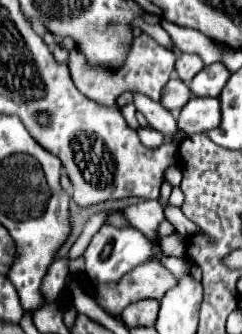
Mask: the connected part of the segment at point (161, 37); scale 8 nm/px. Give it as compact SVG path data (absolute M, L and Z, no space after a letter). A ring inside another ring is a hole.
M133 19L133 27L141 29L141 31L147 33L147 35L151 35L151 37L161 45L161 47L165 47L165 49L169 49L169 51L175 53L173 41L171 41L171 37L167 35L167 31L165 31L161 25L147 25L143 19Z

